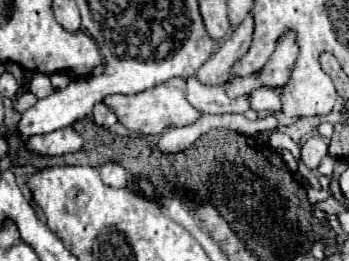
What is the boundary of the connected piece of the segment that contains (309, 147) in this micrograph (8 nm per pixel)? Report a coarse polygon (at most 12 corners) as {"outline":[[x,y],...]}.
{"outline":[[321,136],[309,138],[301,148],[301,160],[307,168],[317,168],[327,154]]}

